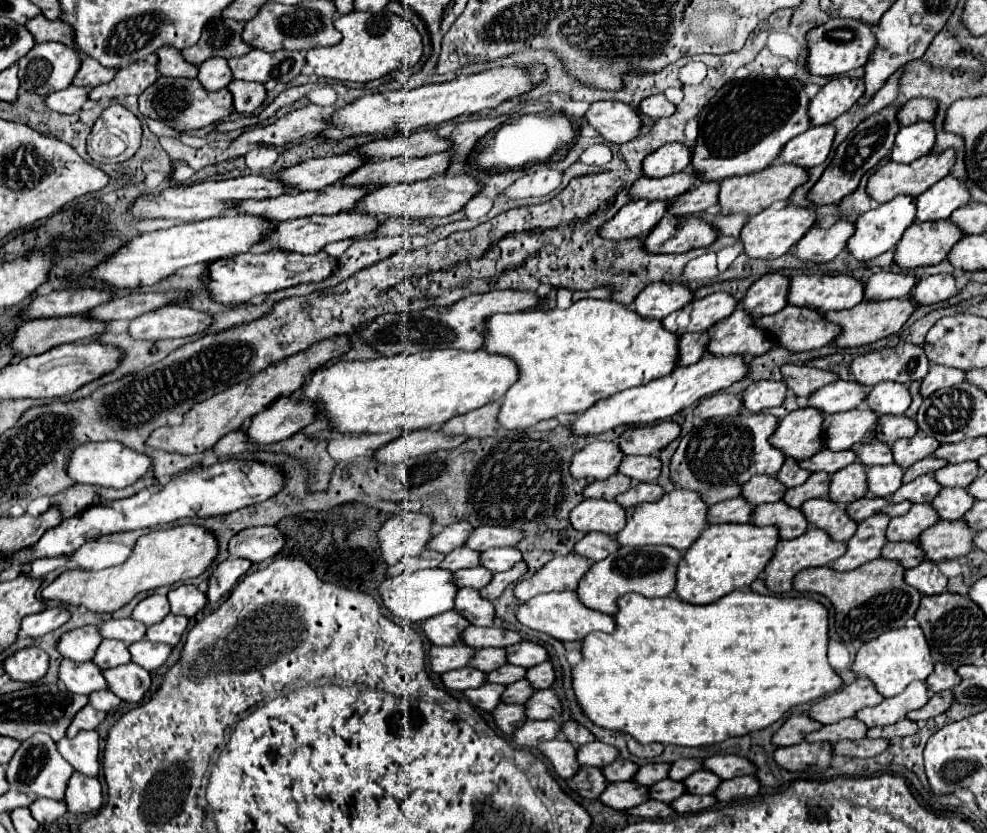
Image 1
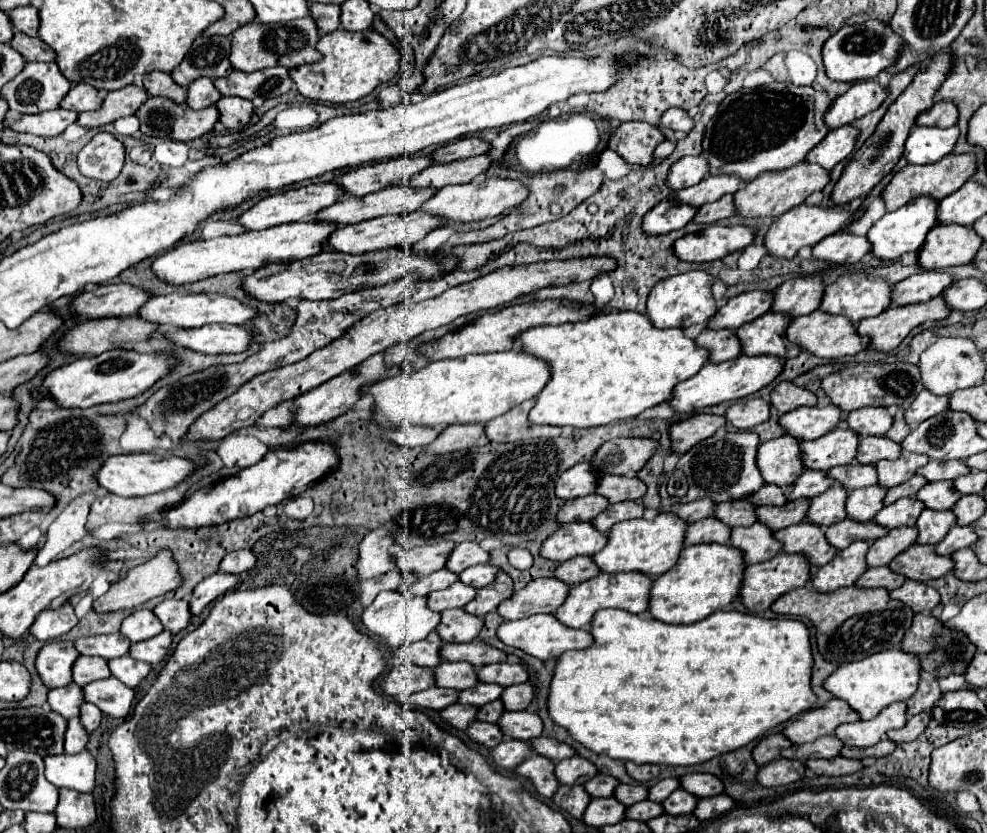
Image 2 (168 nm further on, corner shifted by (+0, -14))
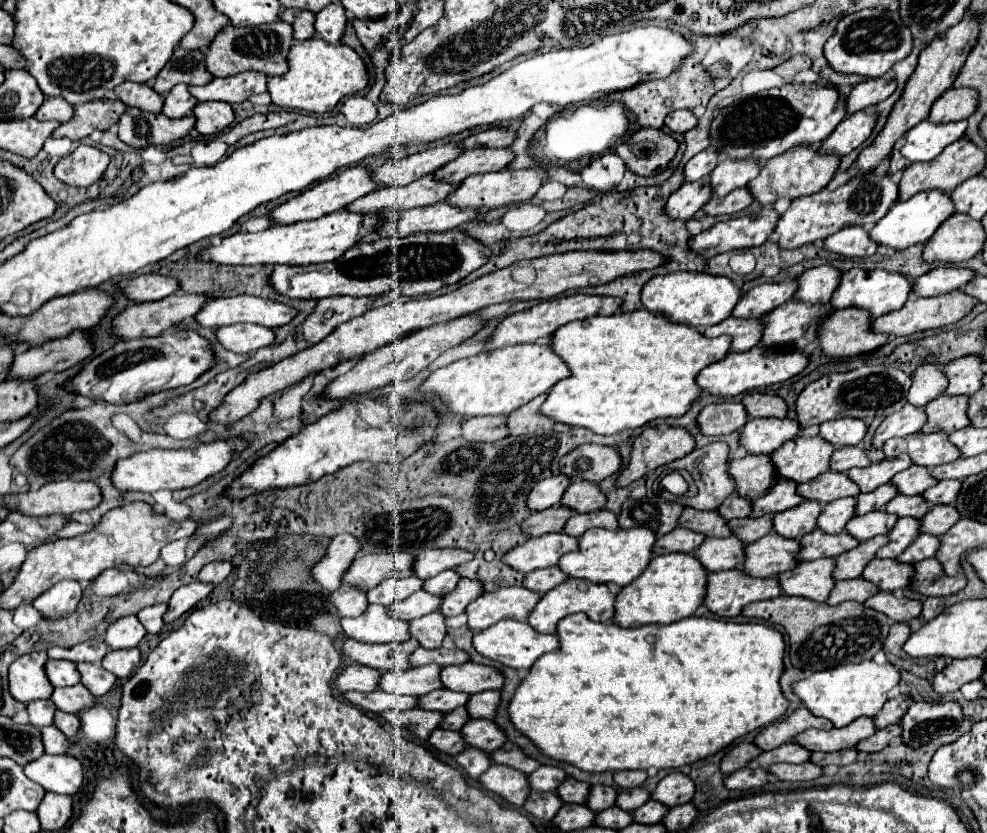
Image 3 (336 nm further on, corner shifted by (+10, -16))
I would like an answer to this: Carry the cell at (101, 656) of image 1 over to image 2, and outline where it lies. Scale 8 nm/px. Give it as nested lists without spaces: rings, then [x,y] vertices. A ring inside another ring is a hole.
[[[79,656],[79,662],[75,662],[73,670],[73,682],[79,686],[87,686],[93,680],[109,678],[111,670],[107,664],[107,658],[99,656]]]

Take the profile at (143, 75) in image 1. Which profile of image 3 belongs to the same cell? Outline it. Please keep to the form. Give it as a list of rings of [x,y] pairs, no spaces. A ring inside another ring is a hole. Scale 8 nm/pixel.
[[[97,100],[89,104],[79,104],[73,118],[61,124],[53,132],[53,138],[69,138],[75,142],[89,136],[93,130],[109,130],[113,124],[119,122],[125,110],[125,104],[121,104],[119,100]]]

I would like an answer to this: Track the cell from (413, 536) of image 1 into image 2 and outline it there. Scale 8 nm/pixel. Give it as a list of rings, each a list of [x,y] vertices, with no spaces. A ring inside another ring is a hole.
[[[387,528],[371,530],[363,538],[363,542],[359,544],[359,562],[357,562],[357,572],[361,580],[379,578],[381,574],[395,570],[395,560],[389,552],[393,544],[395,536]]]

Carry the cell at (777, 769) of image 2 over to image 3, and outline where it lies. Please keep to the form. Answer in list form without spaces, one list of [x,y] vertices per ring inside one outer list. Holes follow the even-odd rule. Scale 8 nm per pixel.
[[[741,768],[729,776],[725,776],[723,784],[729,790],[751,790],[751,788],[759,788],[767,782],[769,772],[765,768],[757,768],[757,770],[749,770],[749,768]]]

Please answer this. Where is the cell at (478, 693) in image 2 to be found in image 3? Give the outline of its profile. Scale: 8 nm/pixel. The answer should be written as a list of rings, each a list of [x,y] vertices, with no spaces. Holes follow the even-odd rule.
[[[433,690],[429,694],[423,694],[417,698],[417,708],[421,710],[433,710],[433,712],[451,712],[453,708],[465,706],[465,700],[469,700],[469,696],[461,694],[461,692],[449,692],[449,690]]]

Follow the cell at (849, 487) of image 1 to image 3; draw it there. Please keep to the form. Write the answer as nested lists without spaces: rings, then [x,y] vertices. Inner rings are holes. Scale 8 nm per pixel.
[[[807,500],[791,510],[773,516],[773,532],[783,538],[799,540],[805,532],[811,532],[815,528],[819,512],[821,506],[813,504],[813,500]]]

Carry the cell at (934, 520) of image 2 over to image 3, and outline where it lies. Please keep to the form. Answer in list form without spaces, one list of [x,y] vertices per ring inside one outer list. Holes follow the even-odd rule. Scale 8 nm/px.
[[[899,518],[893,530],[889,532],[889,542],[877,550],[875,558],[897,558],[919,534],[917,534],[919,520]]]

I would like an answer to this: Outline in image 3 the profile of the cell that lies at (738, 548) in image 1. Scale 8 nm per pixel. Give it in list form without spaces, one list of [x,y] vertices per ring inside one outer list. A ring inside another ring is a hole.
[[[693,554],[655,556],[641,576],[619,590],[613,622],[621,626],[671,624],[691,616],[701,606],[701,596],[705,596],[705,574],[697,566],[697,560],[693,560]]]

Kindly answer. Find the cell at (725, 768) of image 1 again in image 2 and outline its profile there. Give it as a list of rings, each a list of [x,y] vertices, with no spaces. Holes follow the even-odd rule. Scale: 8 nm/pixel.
[[[685,774],[681,778],[681,788],[685,788],[687,792],[691,792],[699,798],[717,796],[717,794],[725,792],[725,784],[713,774]]]

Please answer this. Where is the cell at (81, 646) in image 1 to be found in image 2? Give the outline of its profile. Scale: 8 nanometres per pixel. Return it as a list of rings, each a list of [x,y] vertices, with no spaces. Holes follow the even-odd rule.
[[[49,642],[37,654],[35,666],[41,680],[49,688],[67,686],[73,682],[73,664],[79,652],[73,642]]]

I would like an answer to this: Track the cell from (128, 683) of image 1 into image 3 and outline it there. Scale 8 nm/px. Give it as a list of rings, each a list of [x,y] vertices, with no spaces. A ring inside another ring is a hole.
[[[81,684],[71,686],[71,688],[55,688],[49,700],[55,704],[57,710],[69,712],[69,714],[75,714],[95,702],[95,698],[89,696],[89,692],[81,688]]]

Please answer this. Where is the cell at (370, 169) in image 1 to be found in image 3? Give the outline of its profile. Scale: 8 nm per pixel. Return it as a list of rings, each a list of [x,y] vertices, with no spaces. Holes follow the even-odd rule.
[[[471,148],[445,168],[439,168],[435,176],[441,176],[441,180],[449,180],[451,184],[461,184],[467,176],[503,170],[513,162],[513,158],[515,154],[511,148]]]

